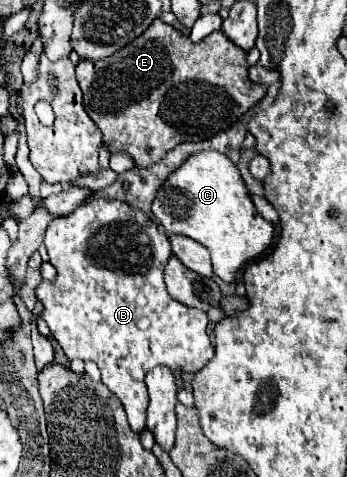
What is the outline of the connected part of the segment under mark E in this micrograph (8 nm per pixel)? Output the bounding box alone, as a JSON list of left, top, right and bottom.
[77,18,267,168]

